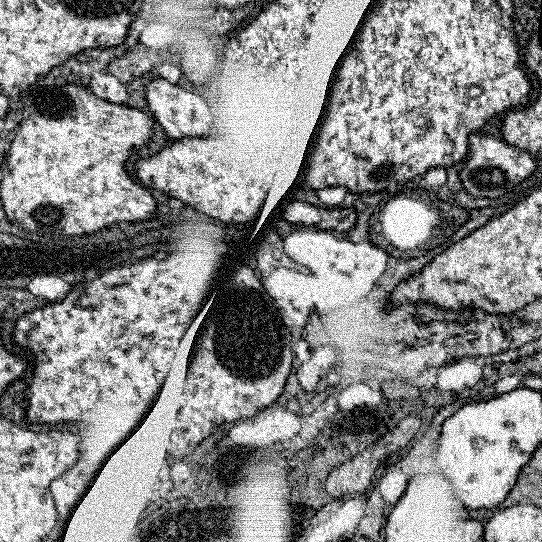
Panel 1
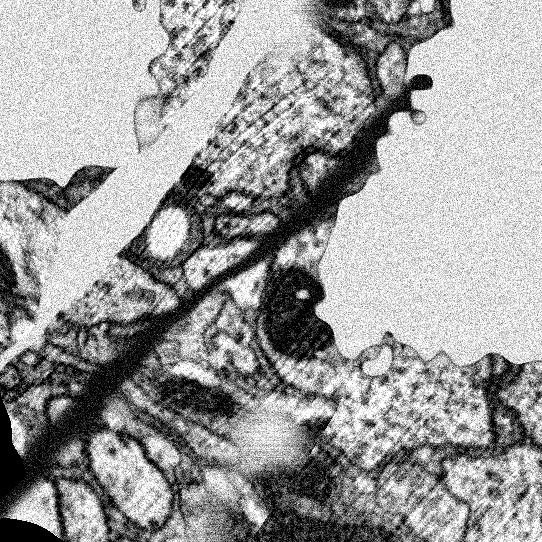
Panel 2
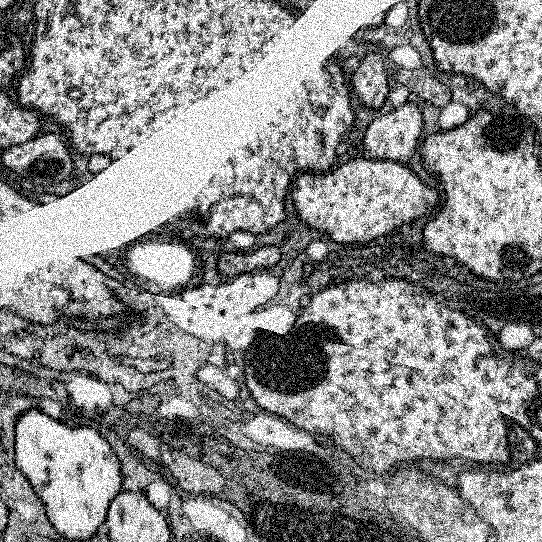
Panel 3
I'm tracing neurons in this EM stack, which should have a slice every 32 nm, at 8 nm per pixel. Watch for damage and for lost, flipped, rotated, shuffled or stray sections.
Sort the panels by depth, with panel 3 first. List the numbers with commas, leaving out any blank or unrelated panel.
3, 1, 2

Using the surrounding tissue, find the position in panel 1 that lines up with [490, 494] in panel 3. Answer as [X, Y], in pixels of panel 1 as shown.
[49, 452]

